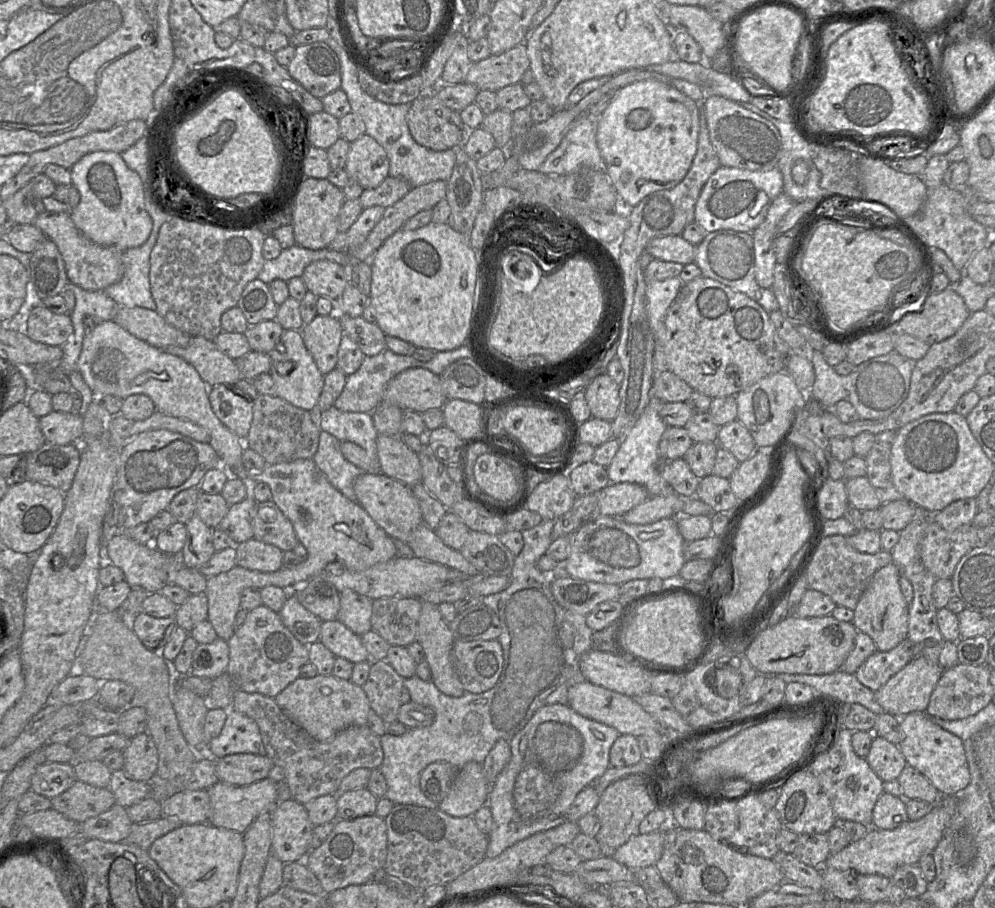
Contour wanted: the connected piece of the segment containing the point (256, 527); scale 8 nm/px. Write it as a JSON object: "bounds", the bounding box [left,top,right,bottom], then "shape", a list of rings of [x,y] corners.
{"bounds":[252,501,298,551],"shape":[[[272,501],[257,502],[252,510],[254,538],[272,544],[282,551],[291,551],[298,538],[291,522]]]}

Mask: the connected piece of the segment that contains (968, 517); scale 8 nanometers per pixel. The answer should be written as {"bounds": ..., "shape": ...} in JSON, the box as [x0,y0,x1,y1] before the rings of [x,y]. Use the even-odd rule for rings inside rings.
{"bounds":[931,497,977,531],"shape":[[[977,497],[965,498],[957,500],[931,515],[931,520],[947,531],[954,531],[962,526],[972,524],[977,512]]]}

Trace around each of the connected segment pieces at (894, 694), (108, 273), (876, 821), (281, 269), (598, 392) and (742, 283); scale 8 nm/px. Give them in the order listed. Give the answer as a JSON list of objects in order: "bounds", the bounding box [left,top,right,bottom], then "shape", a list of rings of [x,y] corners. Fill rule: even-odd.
[{"bounds":[874,655,944,718],"shape":[[[921,655],[914,657],[905,667],[892,676],[884,686],[874,691],[875,700],[886,713],[899,718],[911,712],[925,712],[931,694],[943,671],[944,669],[939,663],[932,662]]]},{"bounds":[33,211,124,291],"shape":[[[44,211],[37,215],[33,225],[39,228],[48,239],[52,240],[65,263],[70,283],[85,290],[103,291],[106,287],[118,282],[124,272],[122,251],[110,246],[101,246],[85,237],[74,225],[70,212]]]},{"bounds":[872,792,909,830],"shape":[[[883,792],[873,809],[872,826],[881,830],[893,830],[909,821],[906,800]]]},{"bounds":[257,244,361,284],"shape":[[[295,244],[282,249],[278,257],[265,260],[257,278],[266,284],[275,279],[288,281],[293,277],[301,277],[306,266],[320,259],[331,260],[347,269],[354,263],[361,262],[354,260],[347,251],[334,251],[329,248],[311,250]]]},{"bounds":[584,373,620,421],"shape":[[[607,373],[594,377],[585,388],[584,398],[591,411],[591,417],[612,421],[620,404],[620,385]]]},{"bounds":[693,229,779,313],"shape":[[[723,229],[706,233],[703,241],[695,246],[693,263],[701,269],[704,277],[712,278],[735,291],[746,294],[759,303],[768,313],[779,309],[772,289],[763,288],[756,281],[752,232]]]}]

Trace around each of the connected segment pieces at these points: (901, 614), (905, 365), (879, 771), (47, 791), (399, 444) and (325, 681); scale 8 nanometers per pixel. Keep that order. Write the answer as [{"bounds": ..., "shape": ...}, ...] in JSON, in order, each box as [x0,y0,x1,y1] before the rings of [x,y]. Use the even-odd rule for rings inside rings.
[{"bounds":[853,562,909,651],"shape":[[[893,562],[878,569],[854,609],[853,625],[869,635],[878,651],[889,651],[908,638],[909,604],[900,588],[900,573]]]},{"bounds":[807,350,916,420],"shape":[[[809,350],[808,355],[815,371],[815,381],[807,394],[807,406],[817,402],[822,407],[833,409],[837,402],[850,402],[860,419],[880,420],[894,412],[908,396],[910,380],[916,361],[895,350],[877,356],[855,366],[848,375],[840,375],[824,359],[820,350]]]},{"bounds":[865,736,907,782],"shape":[[[874,736],[865,759],[883,782],[897,780],[907,765],[899,746],[880,736]]]},{"bounds":[31,763,77,798],"shape":[[[45,763],[31,779],[31,790],[46,798],[55,798],[77,781],[73,763]]]},{"bounds":[377,435,422,487],"shape":[[[378,435],[377,455],[380,471],[409,487],[422,482],[422,468],[418,454],[401,437]]]},{"bounds":[274,674,371,742],"shape":[[[317,674],[312,678],[298,677],[274,698],[282,712],[319,742],[328,742],[341,730],[350,726],[367,725],[371,709],[361,686],[335,677]]]}]

